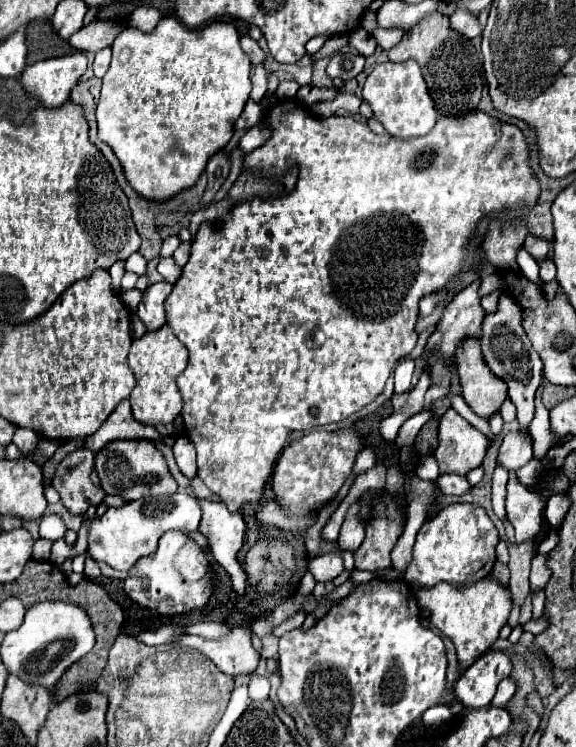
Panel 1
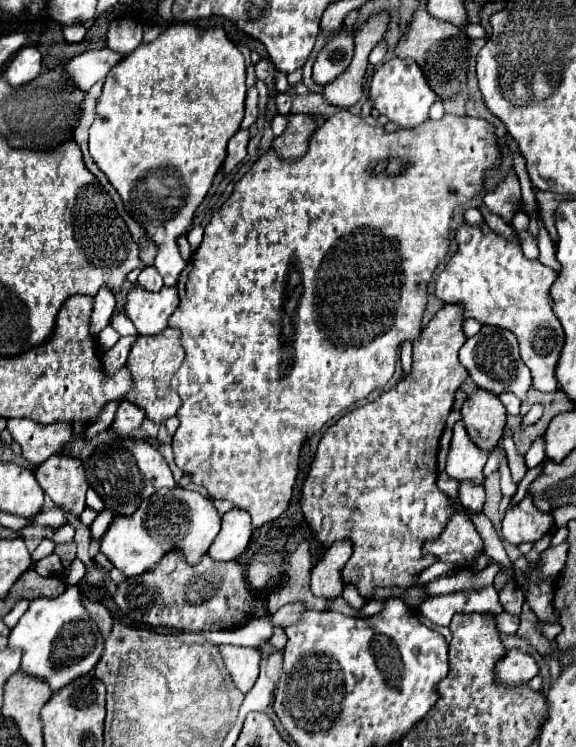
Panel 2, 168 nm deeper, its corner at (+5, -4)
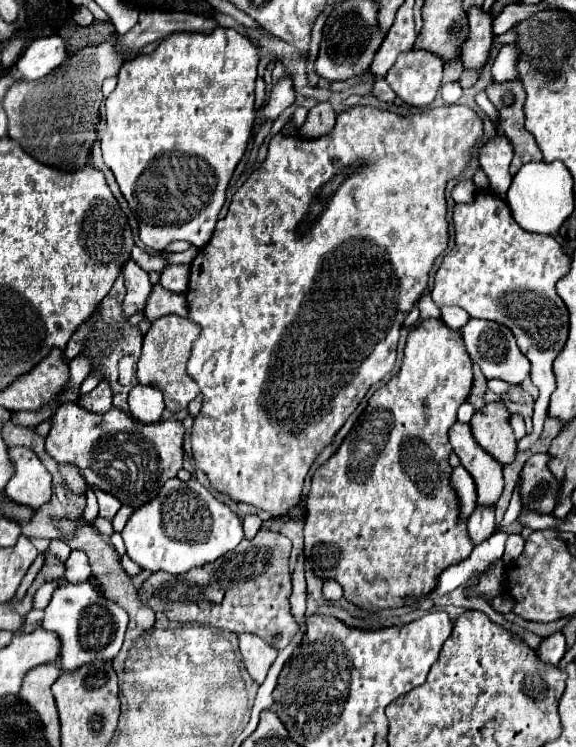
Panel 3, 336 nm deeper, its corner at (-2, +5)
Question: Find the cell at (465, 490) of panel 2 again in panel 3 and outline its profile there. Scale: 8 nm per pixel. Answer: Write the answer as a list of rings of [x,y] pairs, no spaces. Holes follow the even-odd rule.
[[[476,507],[468,519],[468,533],[474,545],[480,545],[494,533],[494,507]]]

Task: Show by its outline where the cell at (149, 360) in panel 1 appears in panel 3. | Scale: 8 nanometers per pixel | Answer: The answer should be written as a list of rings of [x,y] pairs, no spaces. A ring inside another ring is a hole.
[[[166,315],[152,323],[148,333],[144,335],[142,355],[138,361],[138,381],[142,385],[154,385],[164,393],[164,403],[170,411],[186,409],[188,403],[200,393],[200,387],[196,381],[192,381],[186,373],[186,361],[190,357],[192,343],[200,335],[200,325],[194,321],[188,321],[188,317],[178,315]]]

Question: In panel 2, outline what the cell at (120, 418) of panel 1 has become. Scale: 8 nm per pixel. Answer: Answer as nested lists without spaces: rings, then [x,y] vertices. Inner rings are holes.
[[[123,400],[115,412],[113,424],[111,424],[111,432],[123,438],[133,438],[135,432],[141,428],[141,422],[145,420],[145,412],[141,408],[137,408],[135,404]]]

